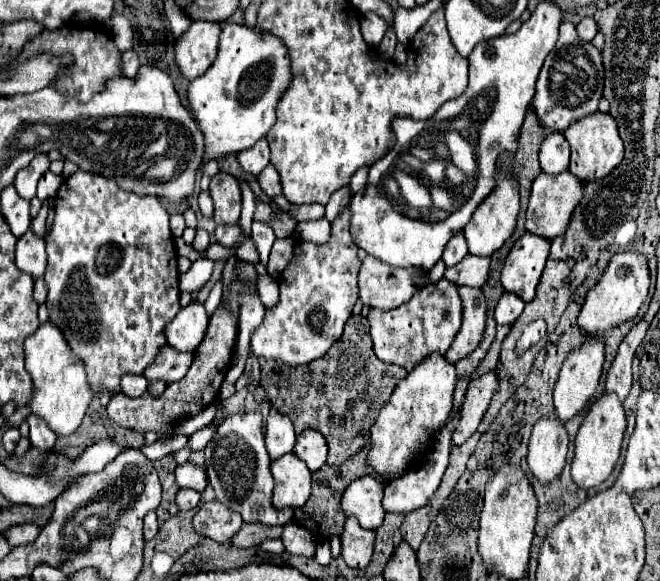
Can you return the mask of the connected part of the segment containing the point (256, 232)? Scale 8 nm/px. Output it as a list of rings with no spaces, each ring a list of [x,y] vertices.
[[[254,221],[252,224],[251,239],[254,241],[259,254],[267,254],[267,261],[271,247],[276,240],[273,229],[268,223]]]

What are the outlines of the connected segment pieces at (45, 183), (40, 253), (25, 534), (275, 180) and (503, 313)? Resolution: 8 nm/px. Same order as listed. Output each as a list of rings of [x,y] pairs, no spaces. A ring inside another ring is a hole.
[[[52,171],[44,173],[42,179],[38,181],[38,199],[40,201],[46,201],[48,197],[54,197],[56,191],[58,191],[58,187],[62,185],[62,181],[64,179],[60,175],[54,175]]]
[[[28,229],[22,237],[18,237],[16,243],[16,267],[28,273],[36,281],[44,275],[46,265],[48,265],[48,257],[46,257],[44,239]]]
[[[24,523],[24,525],[14,525],[10,529],[4,531],[6,541],[10,543],[10,547],[18,547],[24,543],[32,543],[40,533],[40,527],[32,525],[32,523]]]
[[[268,165],[268,167],[258,175],[258,183],[260,183],[262,191],[264,191],[270,199],[274,199],[274,197],[282,195],[280,175],[278,175],[278,171],[276,171],[272,165]]]
[[[506,291],[500,297],[498,305],[496,305],[496,313],[494,313],[496,315],[496,323],[498,325],[510,325],[510,323],[514,323],[520,317],[522,309],[524,309],[524,301],[518,295],[512,295],[512,293]]]

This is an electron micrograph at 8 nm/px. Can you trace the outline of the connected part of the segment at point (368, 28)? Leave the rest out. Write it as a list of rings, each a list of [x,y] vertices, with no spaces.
[[[368,11],[368,13],[362,15],[360,27],[362,27],[362,37],[364,37],[364,41],[366,41],[370,47],[378,45],[378,43],[382,41],[382,37],[384,37],[386,29],[388,29],[386,21],[384,21],[380,15],[376,15],[374,11]]]

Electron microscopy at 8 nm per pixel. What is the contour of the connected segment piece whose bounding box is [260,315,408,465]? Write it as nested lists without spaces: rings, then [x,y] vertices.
[[[352,315],[342,337],[314,363],[290,369],[260,361],[260,367],[266,397],[278,413],[292,421],[296,433],[316,429],[328,439],[328,465],[342,465],[364,449],[370,425],[378,417],[380,407],[390,399],[394,387],[408,375],[406,369],[376,357],[372,351],[370,325],[364,315]]]

